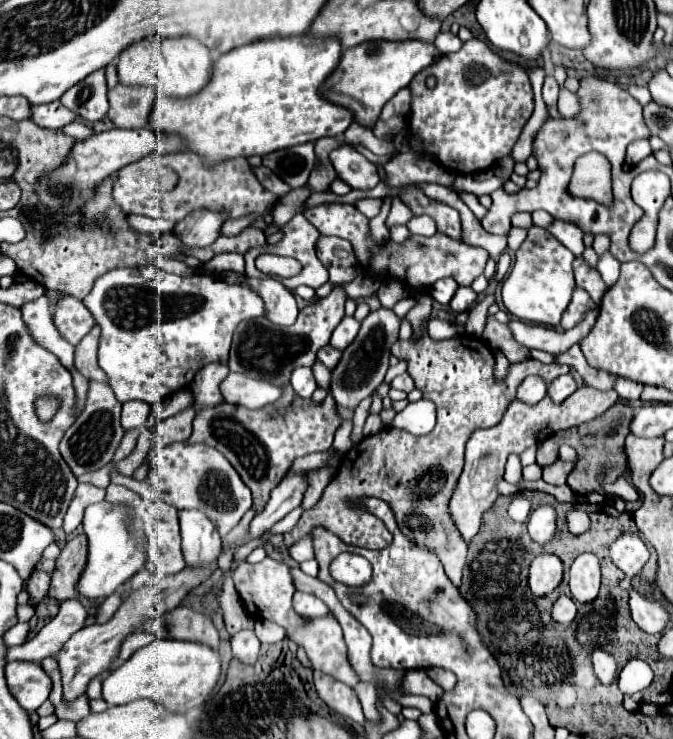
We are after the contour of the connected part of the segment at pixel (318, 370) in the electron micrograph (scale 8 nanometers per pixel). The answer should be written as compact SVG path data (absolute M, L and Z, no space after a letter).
M315 360L315 364L311 366L311 370L313 370L313 374L315 374L315 380L318 386L325 388L329 392L331 372L329 372L325 366L321 366L319 360Z

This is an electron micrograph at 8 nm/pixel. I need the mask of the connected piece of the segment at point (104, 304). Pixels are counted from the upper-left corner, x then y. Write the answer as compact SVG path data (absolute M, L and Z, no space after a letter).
M155 266L121 268L103 274L103 278L99 278L93 290L83 298L83 304L101 326L99 366L107 374L109 386L121 404L129 400L155 404L171 392L189 386L205 364L227 362L231 336L241 320L265 316L261 296L249 288L227 284L221 276L193 274L183 278Z

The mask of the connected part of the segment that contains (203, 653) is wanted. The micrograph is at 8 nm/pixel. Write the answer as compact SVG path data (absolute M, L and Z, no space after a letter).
M155 638L151 644L137 650L119 668L115 668L107 678L103 678L103 700L109 706L119 706L139 698L149 698L155 704L163 704L169 712L185 714L187 710L197 708L207 700L219 680L219 674L219 652L197 642Z

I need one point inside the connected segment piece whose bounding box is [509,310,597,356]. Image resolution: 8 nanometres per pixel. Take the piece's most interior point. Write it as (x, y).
(552, 340)

